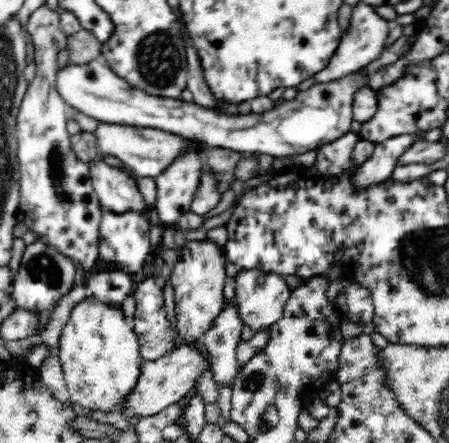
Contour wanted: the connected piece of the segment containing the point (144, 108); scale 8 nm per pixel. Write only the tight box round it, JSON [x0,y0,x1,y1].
[56,59,367,158]

